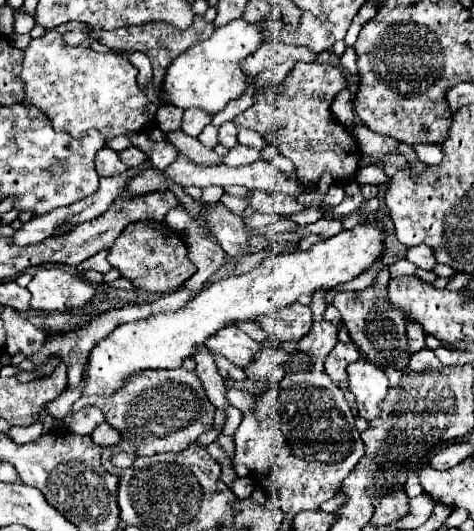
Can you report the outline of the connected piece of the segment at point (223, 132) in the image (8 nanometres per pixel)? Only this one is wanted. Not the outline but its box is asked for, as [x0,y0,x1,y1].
[219,121,237,147]

